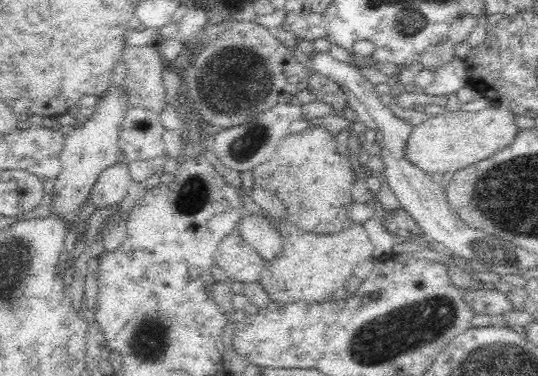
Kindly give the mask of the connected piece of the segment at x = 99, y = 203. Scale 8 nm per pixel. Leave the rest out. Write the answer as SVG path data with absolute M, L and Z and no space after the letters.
M116 163L107 167L99 174L91 190L92 205L99 209L121 202L128 195L131 185L133 180L129 174L128 164Z

